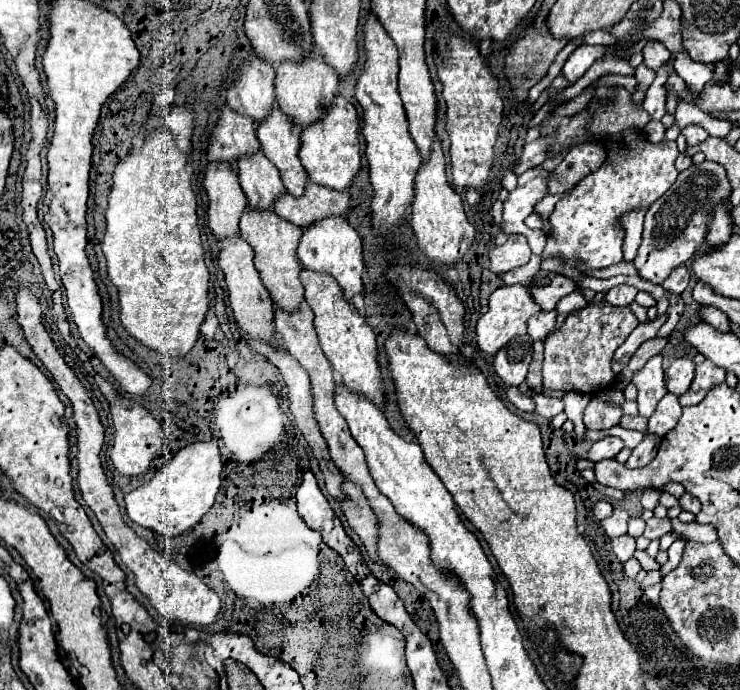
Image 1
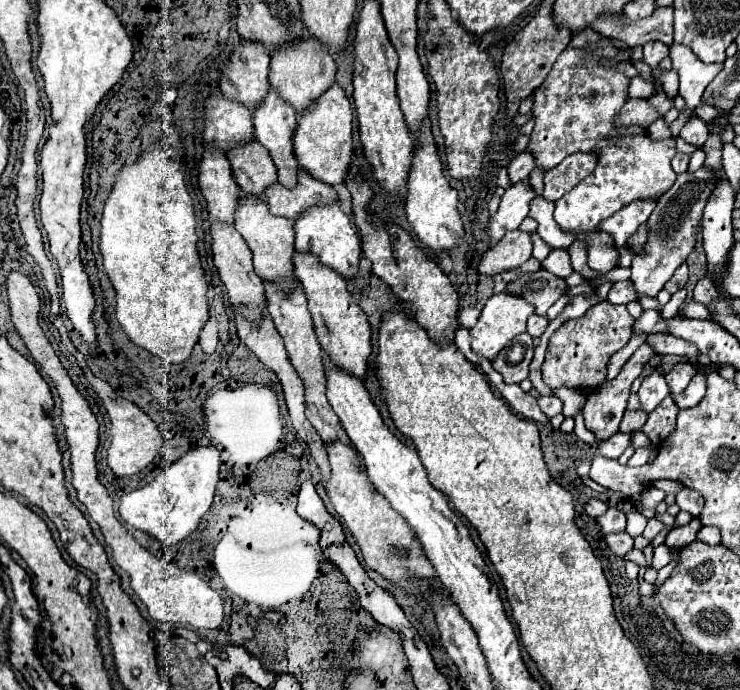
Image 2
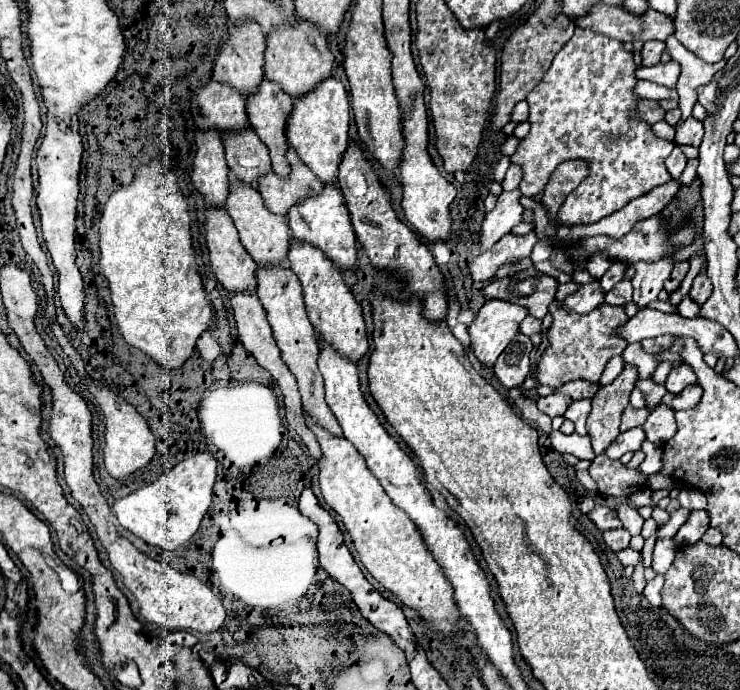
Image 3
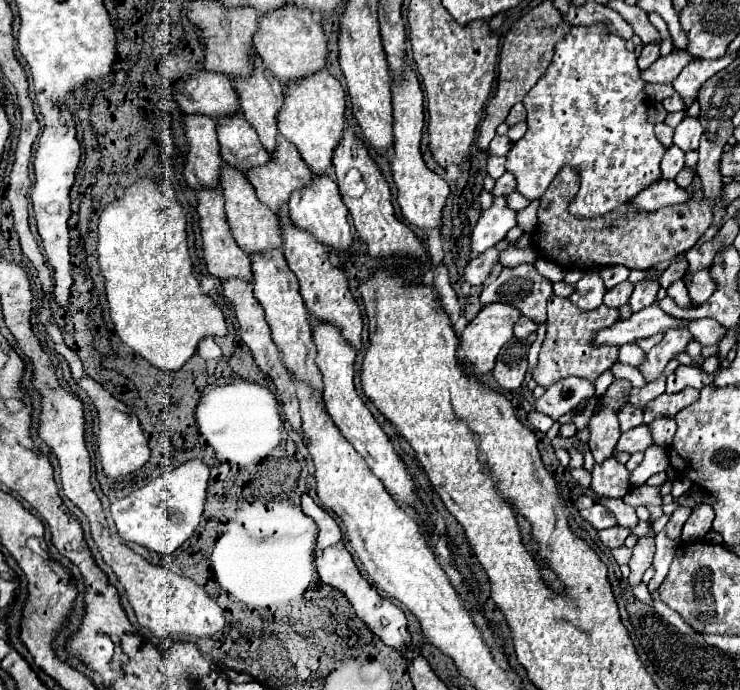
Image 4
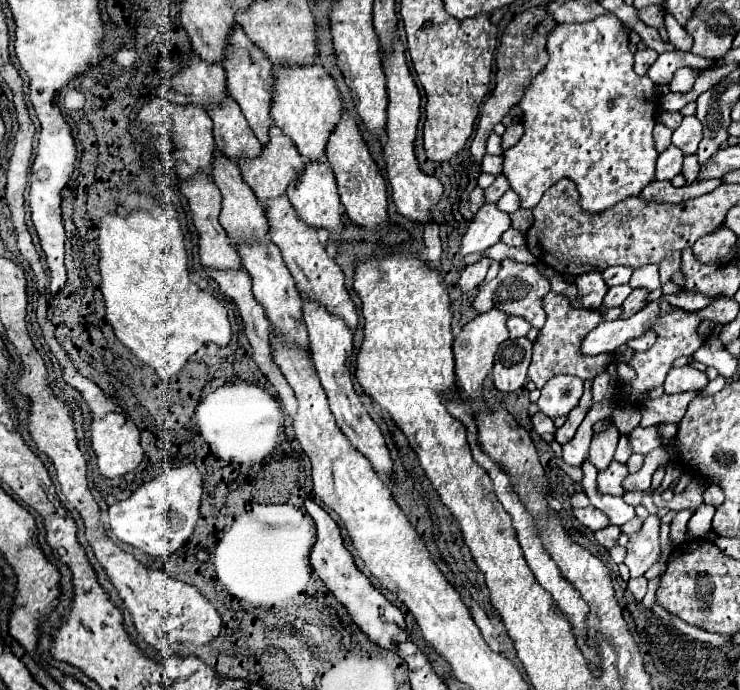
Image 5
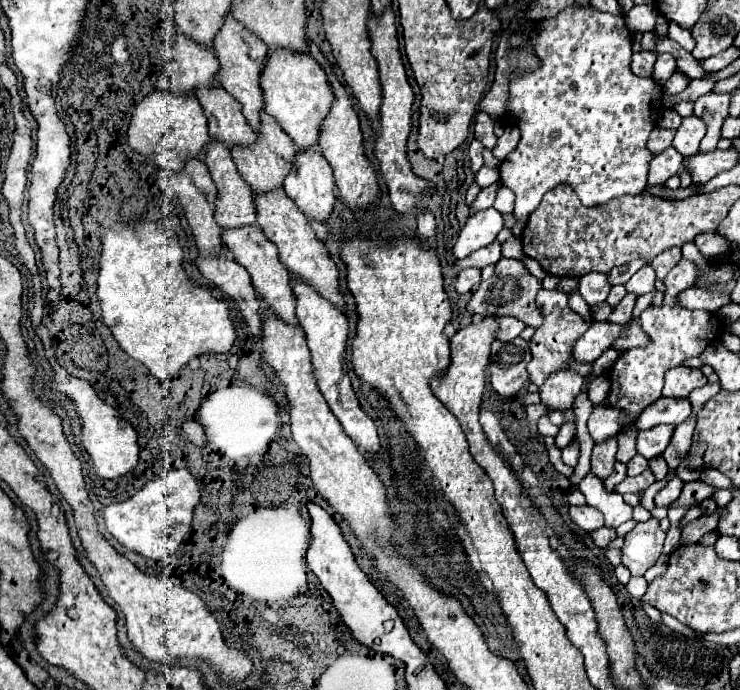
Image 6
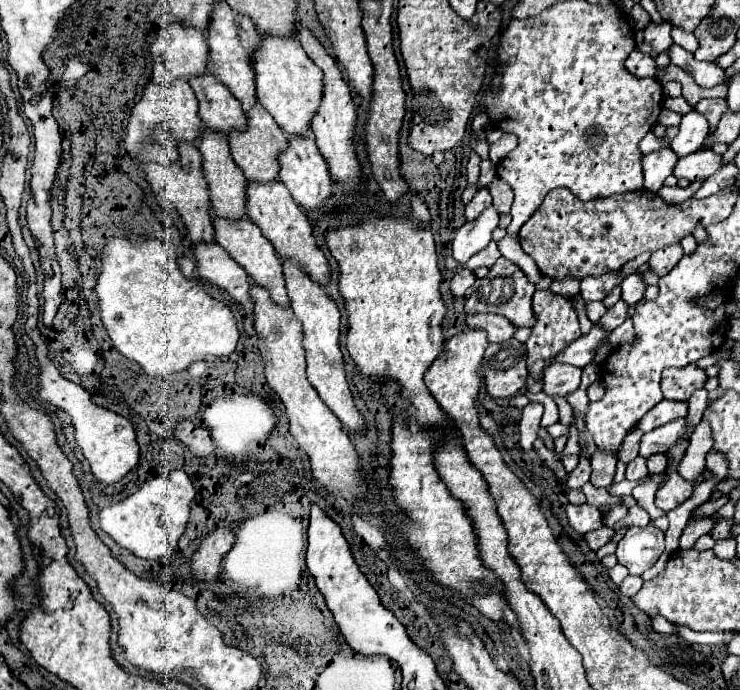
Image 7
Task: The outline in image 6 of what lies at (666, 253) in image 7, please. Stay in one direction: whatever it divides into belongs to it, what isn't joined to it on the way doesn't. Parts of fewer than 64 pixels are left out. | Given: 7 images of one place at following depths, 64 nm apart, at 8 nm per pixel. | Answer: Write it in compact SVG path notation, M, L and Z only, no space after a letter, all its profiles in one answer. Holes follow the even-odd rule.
M672 248L668 252L662 252L660 256L656 256L656 260L652 260L652 268L656 270L656 276L658 280L664 280L666 274L682 260L682 254L680 254L680 248Z

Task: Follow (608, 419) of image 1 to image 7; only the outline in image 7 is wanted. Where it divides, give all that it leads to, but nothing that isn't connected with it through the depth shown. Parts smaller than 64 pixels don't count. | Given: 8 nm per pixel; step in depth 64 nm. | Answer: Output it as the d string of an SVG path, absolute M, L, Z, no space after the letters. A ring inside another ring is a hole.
M596 448L596 452L592 454L592 476L590 482L602 488L608 488L612 484L612 476L614 476L614 468L616 468L616 454L614 452L604 452L600 448Z

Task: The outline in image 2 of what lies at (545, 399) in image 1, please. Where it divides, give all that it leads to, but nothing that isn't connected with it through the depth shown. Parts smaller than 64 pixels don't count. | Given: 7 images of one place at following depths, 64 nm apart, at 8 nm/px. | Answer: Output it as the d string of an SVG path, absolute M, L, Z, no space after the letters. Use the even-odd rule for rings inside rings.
M540 396L538 398L538 406L546 414L546 418L552 418L552 416L562 412L562 402L556 396Z

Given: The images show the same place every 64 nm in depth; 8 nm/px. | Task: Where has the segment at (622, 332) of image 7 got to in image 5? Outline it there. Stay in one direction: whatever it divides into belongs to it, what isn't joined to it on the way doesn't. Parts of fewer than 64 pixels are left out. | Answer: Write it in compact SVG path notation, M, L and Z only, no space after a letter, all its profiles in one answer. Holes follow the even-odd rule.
M646 332L644 336L640 336L636 340L630 340L628 346L634 348L634 350L638 350L638 352L642 352L642 350L648 350L654 344L654 340L656 340L656 334L654 332Z

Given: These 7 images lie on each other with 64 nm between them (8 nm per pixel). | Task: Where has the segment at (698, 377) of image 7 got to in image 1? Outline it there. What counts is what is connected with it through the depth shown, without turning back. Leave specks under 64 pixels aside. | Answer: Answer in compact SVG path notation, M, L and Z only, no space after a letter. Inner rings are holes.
M680 358L674 360L670 364L670 368L664 374L666 380L666 388L670 394L682 396L684 392L688 392L692 380L694 380L694 362L690 358Z

